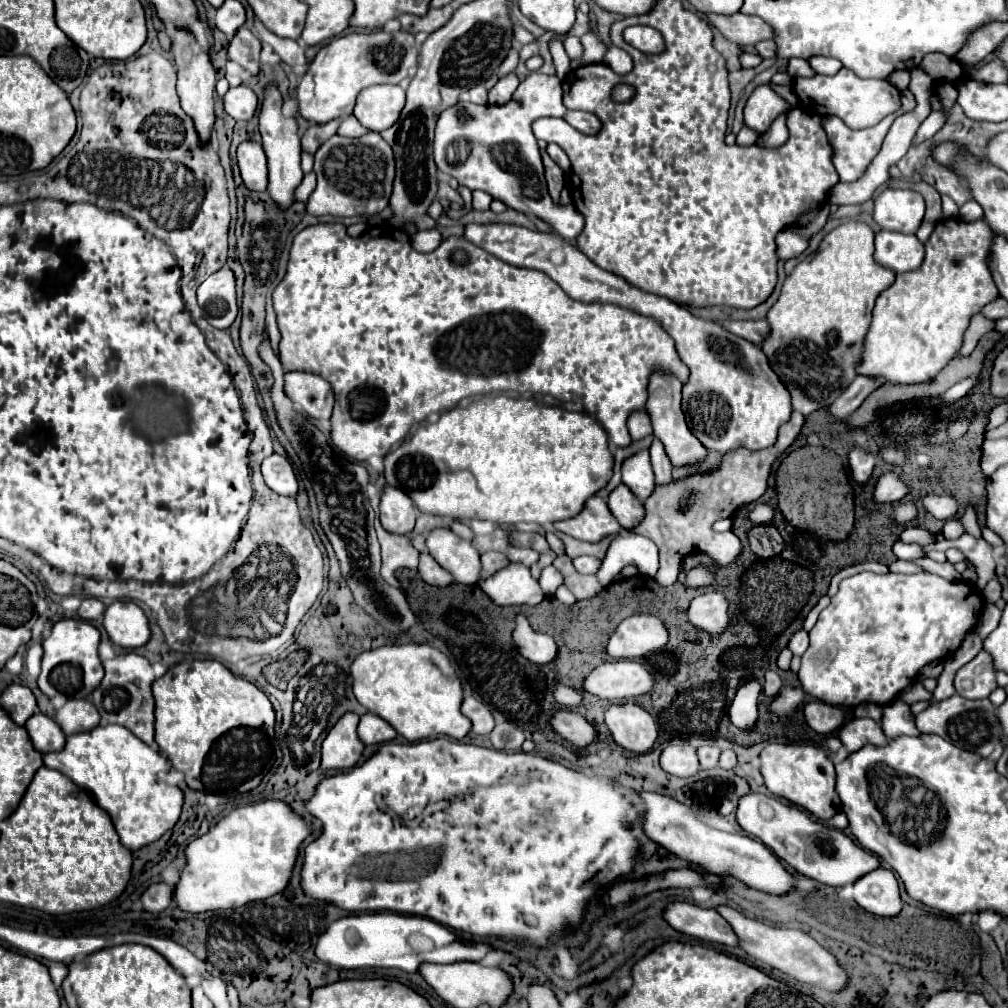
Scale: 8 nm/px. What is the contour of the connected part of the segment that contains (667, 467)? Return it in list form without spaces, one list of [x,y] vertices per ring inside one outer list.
[[[653,436],[649,452],[651,452],[651,462],[653,462],[653,472],[655,472],[657,484],[671,482],[673,480],[671,478],[671,460],[663,448],[663,442],[657,436]]]

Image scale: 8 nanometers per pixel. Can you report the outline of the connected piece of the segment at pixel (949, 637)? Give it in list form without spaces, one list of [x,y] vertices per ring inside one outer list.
[[[861,572],[845,578],[831,604],[821,612],[817,624],[809,632],[811,644],[803,654],[799,680],[803,690],[813,698],[833,706],[857,706],[863,702],[889,704],[915,682],[923,666],[935,660],[949,660],[965,636],[975,628],[985,600],[981,592],[967,582],[949,582],[929,572],[919,574],[873,574]]]

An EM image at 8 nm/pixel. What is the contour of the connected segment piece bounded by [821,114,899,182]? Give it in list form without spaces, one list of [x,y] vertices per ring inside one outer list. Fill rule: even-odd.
[[[891,114],[879,126],[865,130],[851,130],[837,116],[823,118],[821,124],[833,148],[833,164],[841,176],[841,182],[855,182],[861,178],[869,162],[877,156],[895,116],[899,114]]]

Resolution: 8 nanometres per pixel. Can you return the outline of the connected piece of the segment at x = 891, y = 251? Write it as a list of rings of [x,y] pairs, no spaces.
[[[881,230],[875,236],[875,262],[895,274],[913,272],[923,264],[923,244],[917,236]]]

